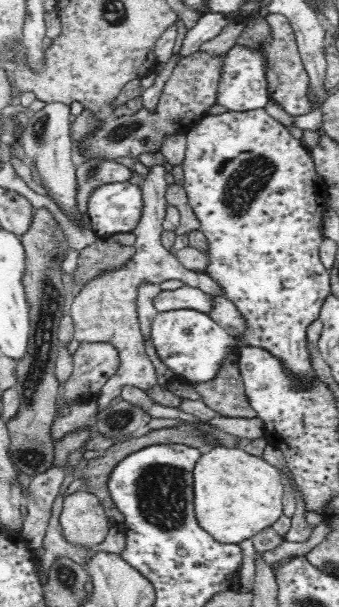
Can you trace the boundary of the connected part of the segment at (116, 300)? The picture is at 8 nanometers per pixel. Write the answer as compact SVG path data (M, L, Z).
M161 167L149 168L149 173L140 184L143 192L142 219L134 229L136 240L134 254L129 261L123 262L114 268L103 270L95 274L90 280L81 285L81 291L71 301L69 313L73 318L74 330L72 337L79 342L104 341L111 342L119 350L120 365L115 375L101 388L97 400L97 415L112 407L113 399L121 396L121 391L127 386L136 387L143 391L151 391L159 385L154 361L151 360L146 350L146 341L141 329L141 321L137 313L137 299L139 299L139 287L149 285L161 285L171 279L179 279L186 285L197 287L212 296L225 297L227 292L219 280L211 277L211 274L202 271L187 269L176 257L176 254L167 250L161 243L161 233L164 227L163 220L166 217L165 201L165 173Z

